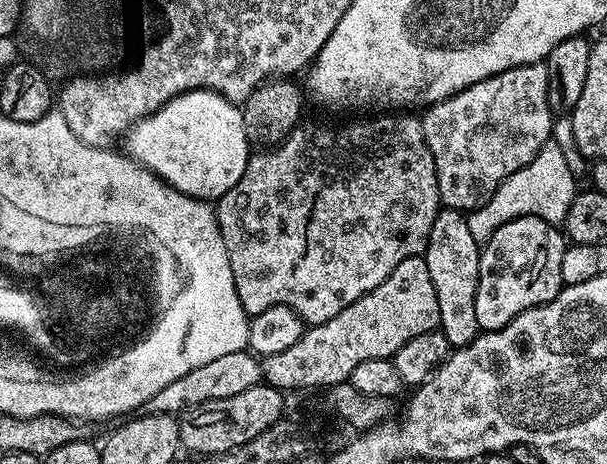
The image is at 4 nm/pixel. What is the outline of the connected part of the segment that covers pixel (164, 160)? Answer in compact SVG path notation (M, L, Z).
M188 90L186 94L175 96L153 114L140 118L124 135L124 142L128 157L152 174L156 174L162 182L187 196L206 200L222 198L227 191L235 188L247 168L251 153L251 143L243 124L241 106L213 90Z

